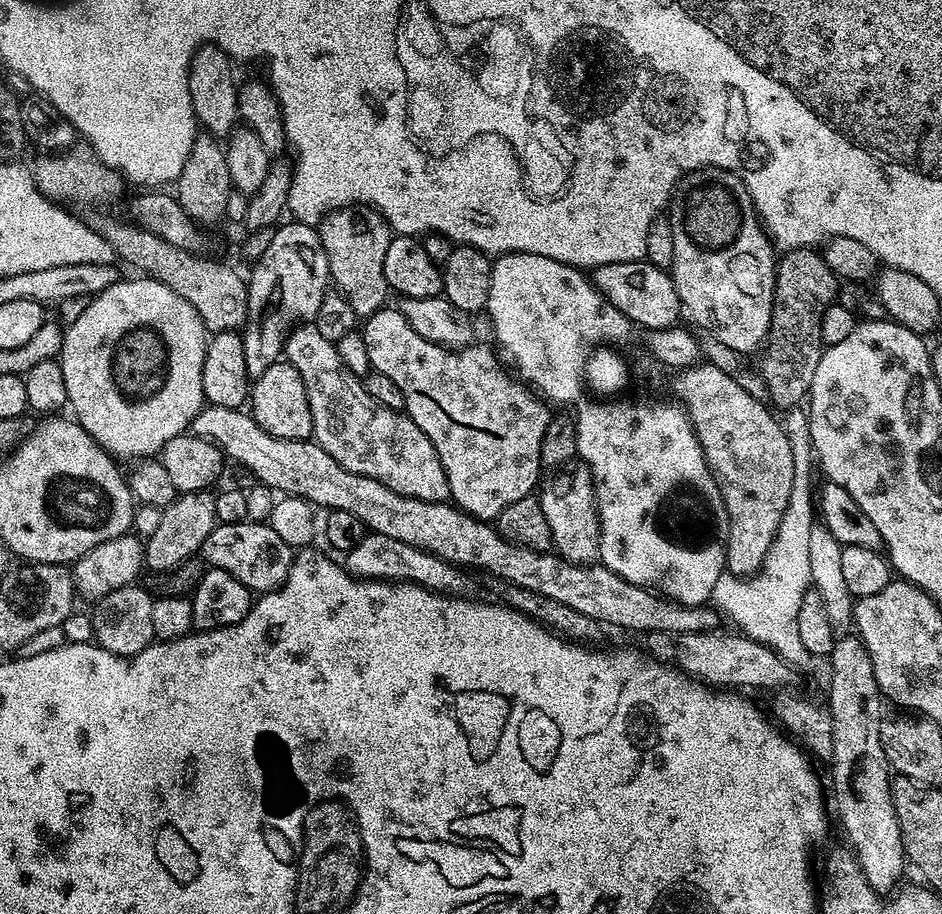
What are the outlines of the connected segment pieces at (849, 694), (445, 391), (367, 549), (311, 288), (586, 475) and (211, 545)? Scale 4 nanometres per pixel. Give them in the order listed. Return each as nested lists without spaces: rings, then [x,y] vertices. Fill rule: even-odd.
[[[855,634],[843,636],[832,645],[832,681],[828,684],[826,699],[834,730],[830,767],[836,812],[868,884],[880,895],[888,896],[902,882],[907,856],[901,824],[893,806],[892,769],[881,744],[884,704],[866,646]]]
[[[395,306],[382,307],[372,316],[367,317],[362,324],[362,335],[366,342],[366,354],[370,354],[372,368],[375,371],[386,374],[386,378],[390,378],[390,382],[394,382],[394,386],[398,386],[398,390],[402,390],[404,412],[416,423],[418,430],[422,430],[422,434],[426,434],[430,438],[430,442],[446,470],[448,494],[451,503],[461,508],[463,512],[468,512],[475,520],[492,522],[495,521],[498,513],[506,510],[506,506],[510,506],[510,502],[518,502],[518,498],[526,498],[537,491],[538,485],[542,480],[542,475],[540,476],[540,472],[542,473],[540,451],[542,450],[543,436],[546,434],[550,421],[550,413],[548,414],[549,405],[529,385],[521,382],[515,375],[505,371],[499,355],[491,347],[489,347],[490,349],[476,348],[477,346],[458,349],[444,348],[440,344],[435,344],[426,338],[422,338],[422,334],[418,334],[418,330],[414,330],[414,326],[410,326],[410,322],[406,322],[404,315]]]
[[[366,534],[354,550],[346,553],[342,560],[343,567],[353,576],[365,580],[387,580],[389,582],[403,582],[406,584],[421,584],[432,592],[443,592],[445,596],[468,598],[473,595],[472,580],[463,576],[461,569],[445,560],[439,560],[428,552],[418,550],[406,542],[398,542],[398,538],[386,538],[375,534]]]
[[[281,223],[269,235],[266,252],[251,265],[252,280],[250,276],[247,281],[248,322],[242,332],[248,335],[246,374],[252,382],[281,359],[284,343],[297,322],[315,321],[318,306],[322,306],[330,288],[328,259],[319,231],[310,224],[287,223]]]
[[[579,467],[549,475],[552,477],[543,481],[538,499],[550,526],[555,555],[572,564],[589,565],[600,555],[600,516],[596,513],[596,487],[592,485],[592,474],[587,467]]]
[[[268,522],[252,523],[217,523],[202,542],[199,555],[208,568],[226,570],[226,574],[234,574],[234,578],[238,578],[238,582],[242,582],[242,586],[249,588],[253,594],[273,592],[288,577],[294,559],[294,549],[280,539]]]

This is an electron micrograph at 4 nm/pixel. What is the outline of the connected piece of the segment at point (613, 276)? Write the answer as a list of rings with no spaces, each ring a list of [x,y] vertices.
[[[648,258],[634,262],[614,260],[606,266],[595,268],[590,279],[596,289],[631,320],[633,325],[640,327],[641,324],[641,329],[644,330],[672,328],[681,323],[682,305],[671,275],[650,261]]]

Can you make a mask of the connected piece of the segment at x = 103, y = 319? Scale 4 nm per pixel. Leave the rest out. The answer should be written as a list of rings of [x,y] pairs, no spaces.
[[[151,278],[138,279],[140,280],[117,279],[116,283],[111,284],[106,290],[102,290],[96,296],[91,297],[85,312],[78,318],[78,322],[67,325],[58,357],[62,366],[62,374],[66,377],[66,394],[68,395],[71,415],[77,424],[81,424],[89,432],[94,438],[94,442],[98,442],[109,456],[120,462],[123,460],[135,462],[155,457],[163,452],[166,442],[170,442],[170,438],[185,435],[191,429],[192,420],[206,404],[202,390],[206,329],[202,318],[198,318],[194,306],[190,302],[186,302],[186,298],[174,294],[174,290],[170,290],[170,286],[166,286],[162,281]]]

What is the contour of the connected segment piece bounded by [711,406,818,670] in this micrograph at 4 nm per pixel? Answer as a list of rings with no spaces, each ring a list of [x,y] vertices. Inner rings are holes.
[[[803,407],[787,409],[783,413],[782,423],[786,442],[790,442],[790,450],[794,454],[794,482],[790,486],[790,502],[786,502],[782,522],[778,524],[774,542],[759,572],[745,578],[725,570],[718,582],[714,582],[711,603],[723,619],[725,616],[733,624],[733,629],[777,652],[793,669],[801,670],[800,668],[808,668],[814,664],[814,658],[806,650],[806,646],[802,646],[802,638],[798,638],[798,612],[802,610],[802,598],[813,587],[809,537],[811,528],[818,524],[814,488],[812,492],[814,453],[808,413]]]

